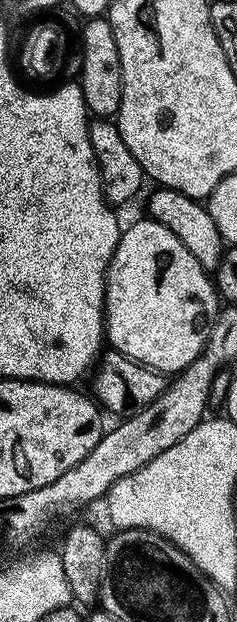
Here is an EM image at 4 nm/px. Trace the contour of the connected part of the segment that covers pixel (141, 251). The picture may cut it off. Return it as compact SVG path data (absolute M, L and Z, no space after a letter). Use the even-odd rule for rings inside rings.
M151 218L143 219L121 231L112 260L108 263L108 279L104 282L106 340L115 351L155 372L179 374L198 359L208 344L208 335L218 319L217 287L198 258L194 258L194 254L190 254L190 250L186 250L166 226Z

